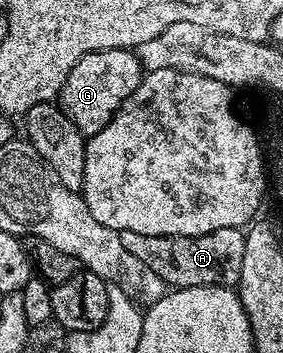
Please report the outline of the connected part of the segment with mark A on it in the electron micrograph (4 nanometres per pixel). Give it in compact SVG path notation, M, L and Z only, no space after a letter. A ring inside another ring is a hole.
M216 228L216 232L208 232L204 236L140 236L140 232L128 232L119 230L120 244L136 260L148 264L160 280L164 280L167 287L181 288L183 286L228 286L237 287L240 280L240 272L244 268L244 244L246 243L245 233L239 228Z

